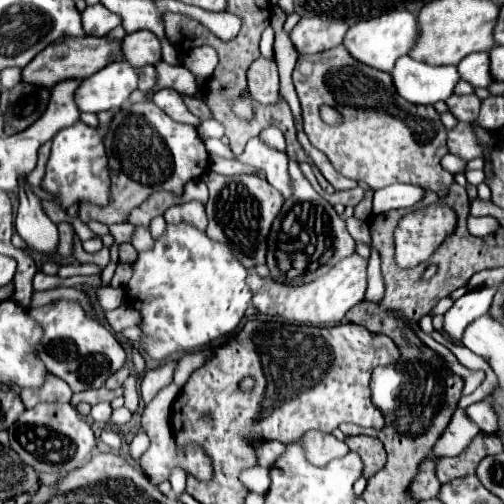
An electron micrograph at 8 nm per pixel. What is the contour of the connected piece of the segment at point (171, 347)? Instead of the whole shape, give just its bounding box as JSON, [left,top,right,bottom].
[126,221,252,361]

